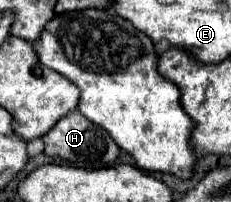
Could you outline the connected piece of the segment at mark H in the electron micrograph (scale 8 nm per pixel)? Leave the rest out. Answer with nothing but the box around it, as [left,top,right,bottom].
[43,111,121,167]

